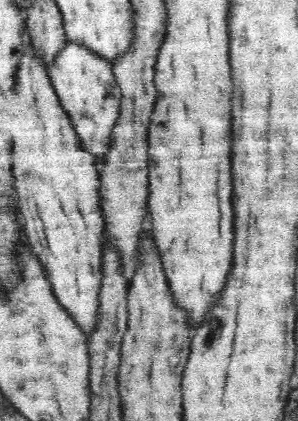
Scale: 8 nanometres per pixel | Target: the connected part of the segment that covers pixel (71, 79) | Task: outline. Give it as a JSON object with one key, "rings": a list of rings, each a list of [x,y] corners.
{"rings":[[[69,41],[49,71],[52,88],[75,129],[80,148],[94,157],[99,170],[103,169],[105,157],[111,151],[111,139],[122,113],[122,93],[112,69],[103,59]]]}

